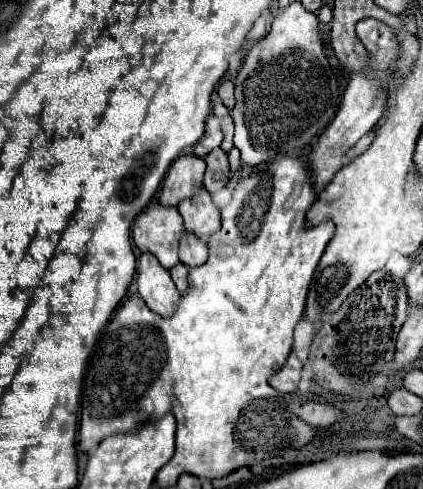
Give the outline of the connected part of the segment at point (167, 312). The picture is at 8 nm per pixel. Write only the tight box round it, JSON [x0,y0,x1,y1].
[137,253,181,317]

